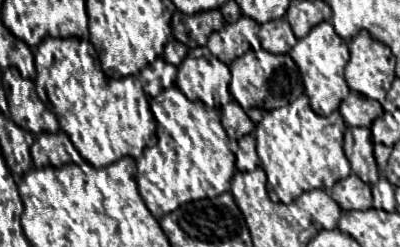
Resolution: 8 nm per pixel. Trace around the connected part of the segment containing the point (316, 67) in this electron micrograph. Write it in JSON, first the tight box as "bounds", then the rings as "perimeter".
{"bounds":[289,21,349,115],"perimeter":[[[323,21],[317,27],[313,27],[309,31],[309,35],[305,35],[303,39],[297,41],[297,45],[289,51],[289,55],[301,71],[305,95],[309,97],[311,109],[317,115],[331,115],[333,111],[337,111],[341,101],[349,95],[349,87],[345,83],[345,77],[343,77],[343,69],[349,61],[349,47],[335,33],[333,25],[329,21]]]}

